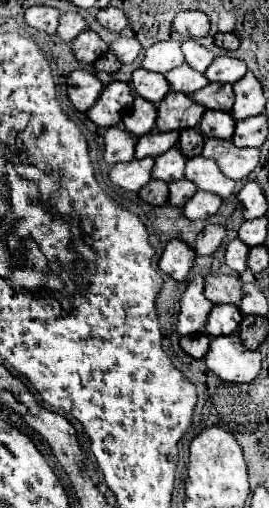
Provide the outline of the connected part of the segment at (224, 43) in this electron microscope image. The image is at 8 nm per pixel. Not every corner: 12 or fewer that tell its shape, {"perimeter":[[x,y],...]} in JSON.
{"perimeter":[[217,33],[215,45],[237,49],[235,33]]}

